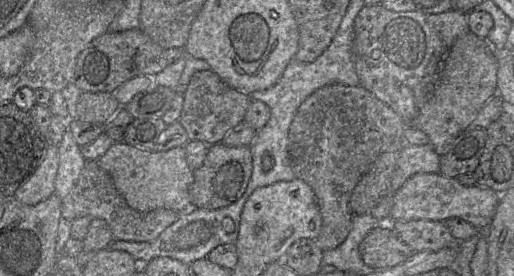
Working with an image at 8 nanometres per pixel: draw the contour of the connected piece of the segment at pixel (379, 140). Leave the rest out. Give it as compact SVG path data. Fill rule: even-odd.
M326 85L301 103L288 130L287 152L295 179L303 180L315 194L322 217L321 229L315 241L322 251L335 249L346 239L351 228L349 201L354 187L380 154L401 151L405 145L405 128L406 123L395 111L360 85Z

